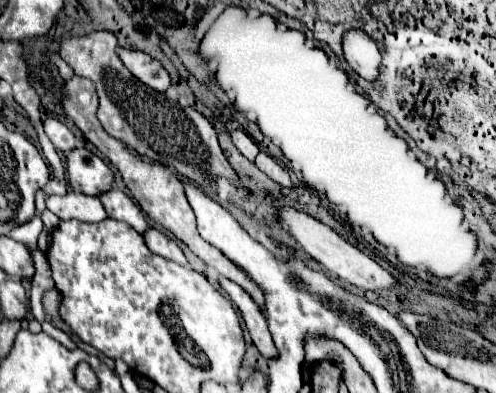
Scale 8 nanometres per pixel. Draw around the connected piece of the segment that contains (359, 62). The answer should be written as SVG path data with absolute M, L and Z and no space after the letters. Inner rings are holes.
M351 29L343 35L343 51L347 65L365 81L377 81L381 69L381 53L375 41L361 29Z

